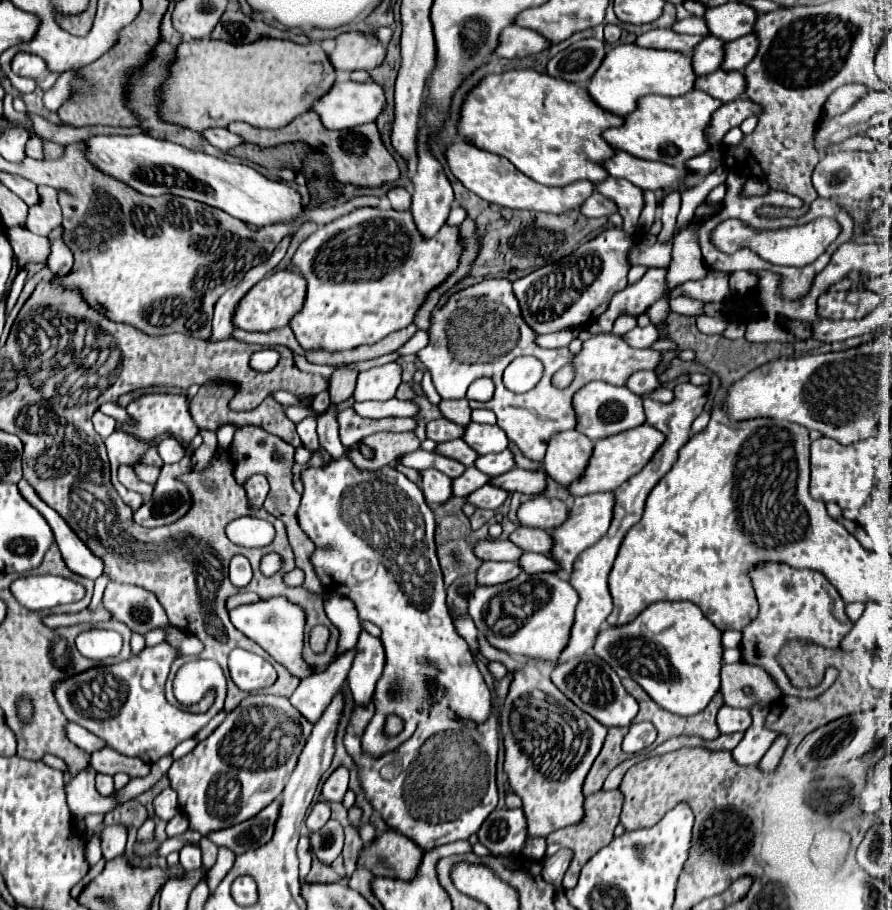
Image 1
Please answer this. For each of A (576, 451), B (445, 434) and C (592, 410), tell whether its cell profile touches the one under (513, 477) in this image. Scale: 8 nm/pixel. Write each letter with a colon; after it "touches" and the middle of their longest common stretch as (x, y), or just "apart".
A: touches (545, 473)
B: apart
C: apart

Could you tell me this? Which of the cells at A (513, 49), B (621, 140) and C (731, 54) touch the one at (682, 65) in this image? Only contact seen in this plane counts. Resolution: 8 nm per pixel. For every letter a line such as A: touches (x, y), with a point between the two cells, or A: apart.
A: apart
B: touches (634, 109)
C: apart

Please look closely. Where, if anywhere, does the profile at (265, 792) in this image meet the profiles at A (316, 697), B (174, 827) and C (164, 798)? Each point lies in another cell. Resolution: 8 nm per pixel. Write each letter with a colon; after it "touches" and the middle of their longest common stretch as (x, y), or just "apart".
A: touches (300, 713)
B: touches (187, 816)
C: touches (176, 797)

